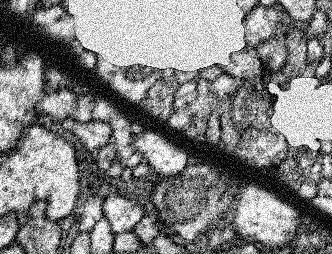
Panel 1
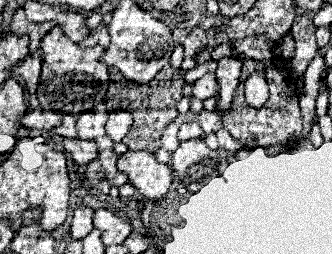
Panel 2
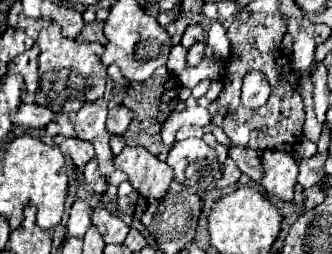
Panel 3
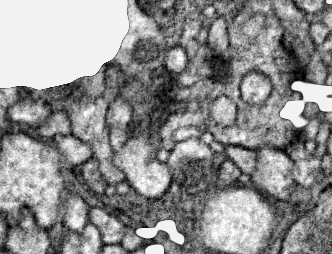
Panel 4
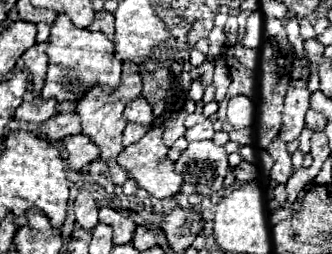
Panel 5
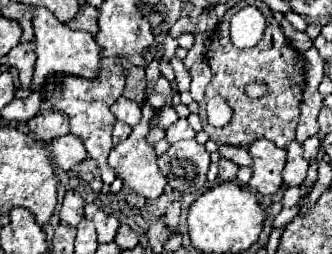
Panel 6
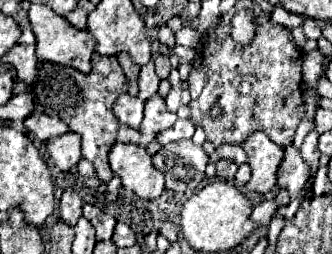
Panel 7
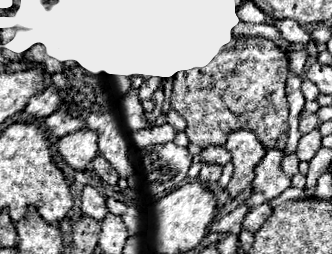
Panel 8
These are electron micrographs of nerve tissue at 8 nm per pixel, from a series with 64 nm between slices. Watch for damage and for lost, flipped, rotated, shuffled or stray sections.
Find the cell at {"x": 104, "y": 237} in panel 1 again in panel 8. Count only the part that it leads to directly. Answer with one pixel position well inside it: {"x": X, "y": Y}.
{"x": 114, "y": 235}

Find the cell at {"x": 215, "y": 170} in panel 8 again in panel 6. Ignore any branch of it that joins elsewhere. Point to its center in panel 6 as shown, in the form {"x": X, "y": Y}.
{"x": 228, "y": 170}

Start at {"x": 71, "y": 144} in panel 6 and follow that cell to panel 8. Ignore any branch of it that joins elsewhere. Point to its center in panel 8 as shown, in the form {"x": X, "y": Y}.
{"x": 79, "y": 148}

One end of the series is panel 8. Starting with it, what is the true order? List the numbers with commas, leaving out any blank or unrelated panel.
8, 7, 6, 5, 4, 3, 2, 1

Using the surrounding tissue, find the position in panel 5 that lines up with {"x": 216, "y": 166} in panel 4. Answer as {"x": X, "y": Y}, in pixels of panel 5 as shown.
{"x": 232, "y": 166}

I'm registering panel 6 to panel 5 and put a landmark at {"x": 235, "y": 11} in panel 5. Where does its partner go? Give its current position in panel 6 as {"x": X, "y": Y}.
{"x": 223, "y": 11}

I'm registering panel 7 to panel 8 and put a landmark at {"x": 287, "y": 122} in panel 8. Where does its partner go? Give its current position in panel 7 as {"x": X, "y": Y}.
{"x": 301, "y": 120}

